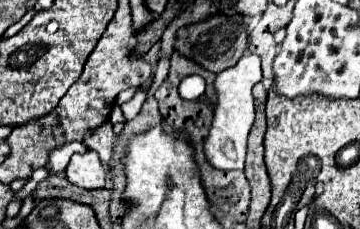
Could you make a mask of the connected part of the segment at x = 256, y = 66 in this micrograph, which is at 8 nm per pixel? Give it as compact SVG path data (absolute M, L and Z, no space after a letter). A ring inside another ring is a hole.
M245 51L245 55L237 61L237 65L217 73L213 87L215 87L215 93L219 99L217 99L217 105L213 107L213 121L209 127L209 135L205 137L205 143L203 143L203 153L205 153L205 159L209 161L209 165L213 165L217 169L243 169L245 151L247 151L247 135L249 135L249 129L255 119L255 105L253 105L251 89L261 79L263 79L261 59L251 51ZM225 141L233 141L235 159L229 159L221 153L221 145Z

